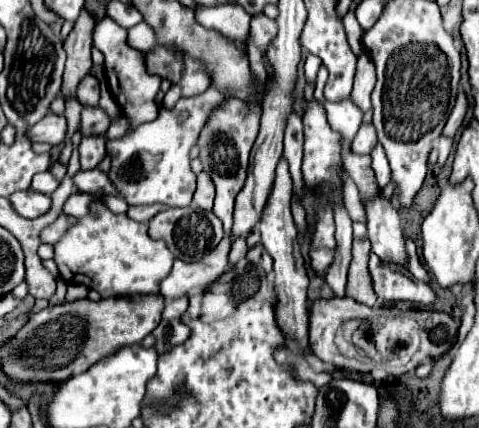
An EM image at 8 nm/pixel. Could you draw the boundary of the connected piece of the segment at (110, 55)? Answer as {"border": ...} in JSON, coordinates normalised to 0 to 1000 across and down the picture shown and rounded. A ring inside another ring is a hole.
{"border":[[[217,40],[196,68],[196,105],[217,129],[221,189],[225,189],[230,217],[234,217],[238,236],[255,250],[255,259],[271,273],[276,301],[292,287],[322,283],[330,273],[330,255],[334,255],[326,241],[326,222],[334,213],[338,185],[330,175],[313,175],[305,166],[301,124],[292,124],[267,105],[267,72],[259,63],[251,63],[246,54],[238,54],[234,44]]]}

